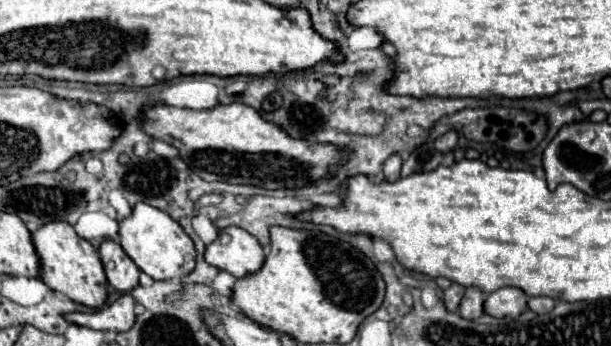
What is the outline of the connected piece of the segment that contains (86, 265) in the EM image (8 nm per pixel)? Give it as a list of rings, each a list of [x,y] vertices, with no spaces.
[[[50,221],[32,231],[32,241],[40,259],[40,279],[52,289],[64,293],[68,299],[86,307],[100,307],[106,301],[106,275],[98,251],[66,221]]]

